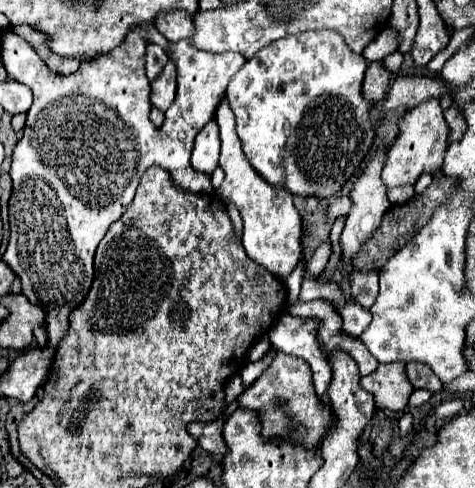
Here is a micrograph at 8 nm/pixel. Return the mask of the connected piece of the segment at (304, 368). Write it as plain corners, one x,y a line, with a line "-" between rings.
276,352
272,364
248,390
238,396
238,402
240,406
256,410
260,414
262,434
266,438
286,438
306,448
320,448
320,440
330,430
330,424
334,420
330,406
324,406
314,392
308,364
298,356
282,352

